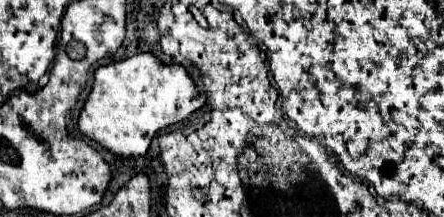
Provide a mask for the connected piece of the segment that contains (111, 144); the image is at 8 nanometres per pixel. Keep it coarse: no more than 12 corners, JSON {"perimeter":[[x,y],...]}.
{"perimeter":[[142,52],[94,72],[84,136],[144,156],[204,104],[184,66]]}

